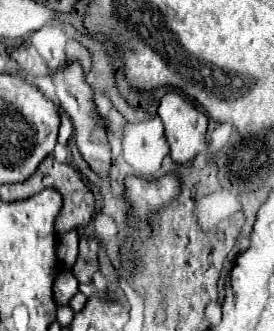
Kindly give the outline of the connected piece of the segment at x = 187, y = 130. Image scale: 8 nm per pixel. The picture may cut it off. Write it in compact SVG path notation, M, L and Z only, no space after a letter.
M166 94L160 102L158 116L164 124L164 134L170 144L170 156L176 166L194 162L206 152L204 134L208 128L208 118L204 112L196 110L184 96Z

